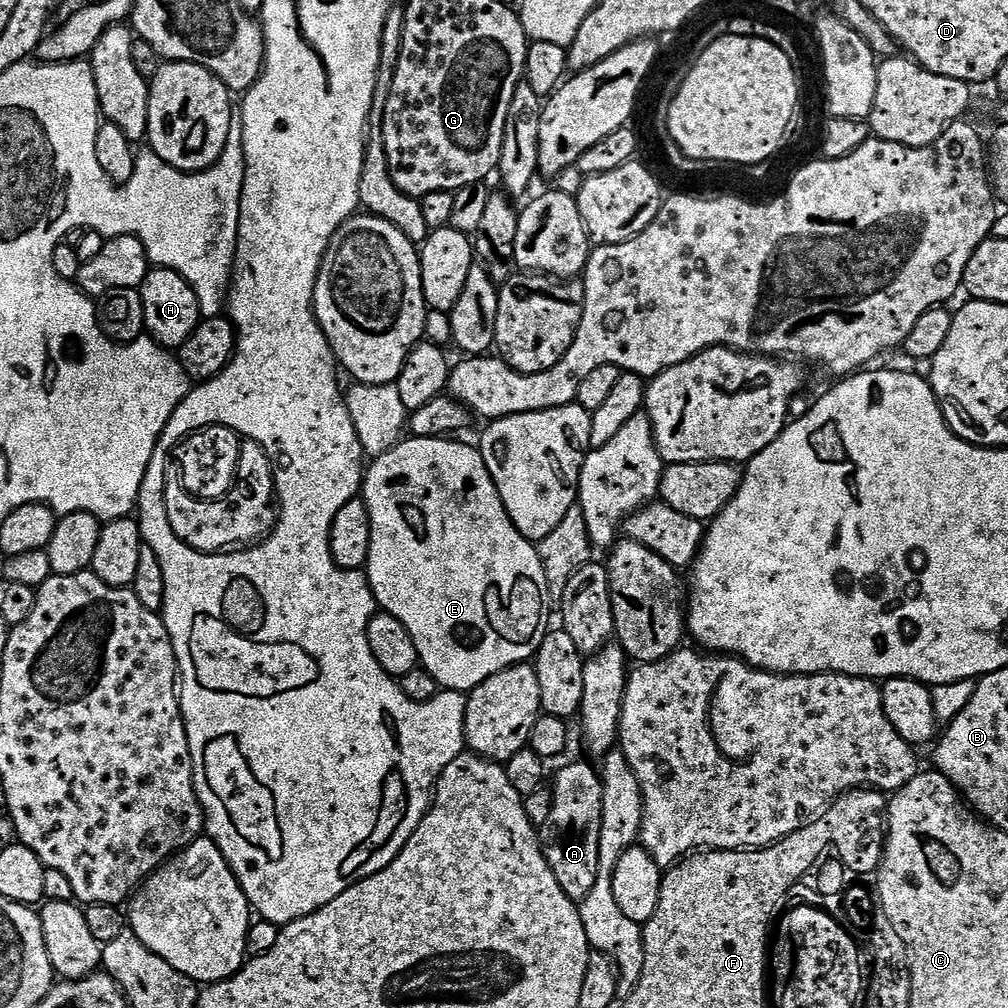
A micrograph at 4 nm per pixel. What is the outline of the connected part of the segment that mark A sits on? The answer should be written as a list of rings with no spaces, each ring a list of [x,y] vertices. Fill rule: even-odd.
[[[568,764],[550,784],[552,809],[550,818],[539,829],[544,857],[558,878],[558,886],[571,900],[583,902],[598,882],[598,838],[602,834],[602,790],[599,771],[588,764]]]

